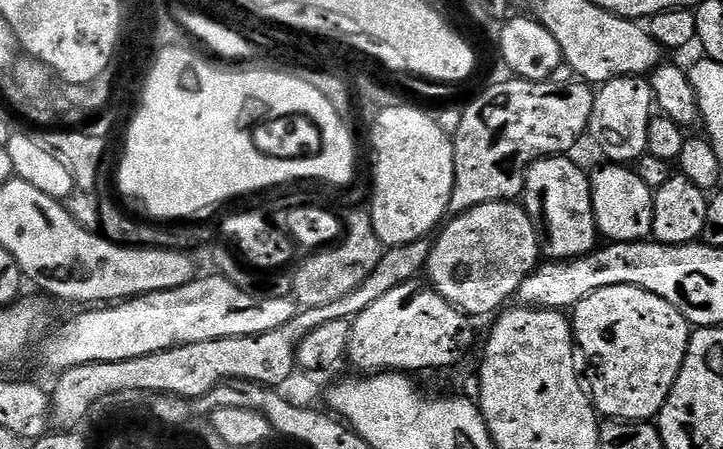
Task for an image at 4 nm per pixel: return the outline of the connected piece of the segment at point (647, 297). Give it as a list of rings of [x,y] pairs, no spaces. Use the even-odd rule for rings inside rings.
[[[606,286],[590,294],[590,298],[582,298],[582,302],[571,309],[570,319],[579,355],[583,359],[585,356],[592,367],[590,395],[597,413],[604,418],[625,422],[648,422],[659,417],[660,408],[666,402],[688,353],[688,319],[678,314],[670,302],[634,286]]]

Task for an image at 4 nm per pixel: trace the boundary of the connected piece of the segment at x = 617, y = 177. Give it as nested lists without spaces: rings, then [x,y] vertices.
[[[609,163],[591,173],[592,209],[599,235],[605,241],[621,244],[631,240],[647,240],[652,236],[654,222],[653,189],[638,178],[635,170],[628,166]]]

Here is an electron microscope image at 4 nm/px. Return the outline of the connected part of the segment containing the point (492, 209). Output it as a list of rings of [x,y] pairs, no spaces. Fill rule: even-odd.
[[[499,200],[459,213],[439,229],[436,238],[428,259],[427,283],[472,318],[499,313],[542,260],[534,222],[516,202]]]

